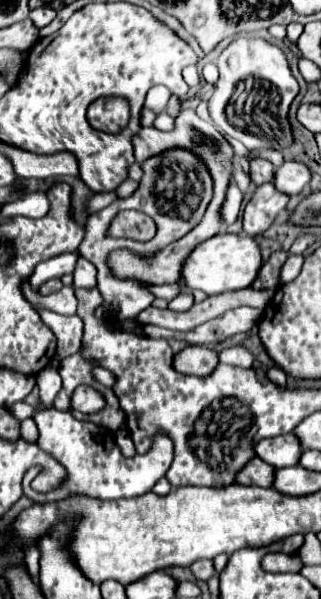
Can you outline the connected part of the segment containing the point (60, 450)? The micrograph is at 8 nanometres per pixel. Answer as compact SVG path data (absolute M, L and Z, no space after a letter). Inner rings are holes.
M44 409L34 415L34 421L40 431L38 447L52 453L68 471L68 479L64 481L62 487L40 495L36 493L30 485L24 487L24 495L30 497L34 503L52 503L60 501L72 495L84 495L100 501L112 501L112 499L122 499L122 497L138 497L144 493L150 493L152 487L156 485L158 479L166 475L172 463L172 441L166 435L158 435L154 439L154 445L148 453L144 455L134 455L134 457L124 457L114 443L114 437L110 431L106 431L100 425L94 423L84 423L72 417L70 411L52 411Z

